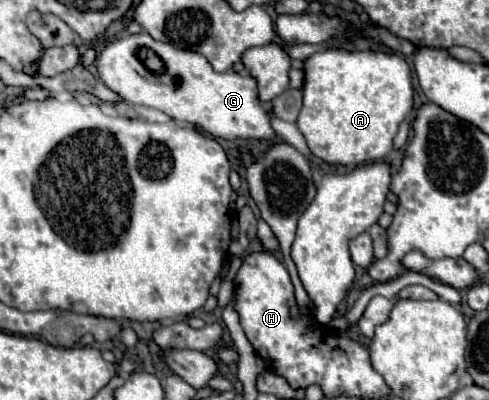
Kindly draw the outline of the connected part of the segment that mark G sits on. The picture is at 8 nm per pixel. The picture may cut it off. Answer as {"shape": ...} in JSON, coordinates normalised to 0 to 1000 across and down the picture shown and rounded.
{"shape":[[[301,80],[231,100],[198,145],[198,180],[219,220],[252,250],[337,280],[354,300],[411,315],[436,345],[456,350],[562,350],[554,280],[530,255],[517,190],[440,180],[419,140],[317,105]]]}

